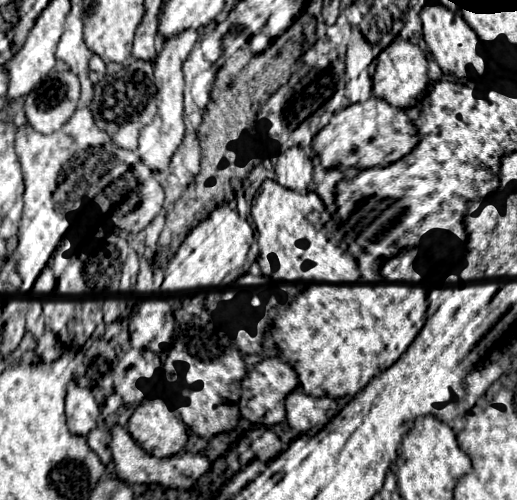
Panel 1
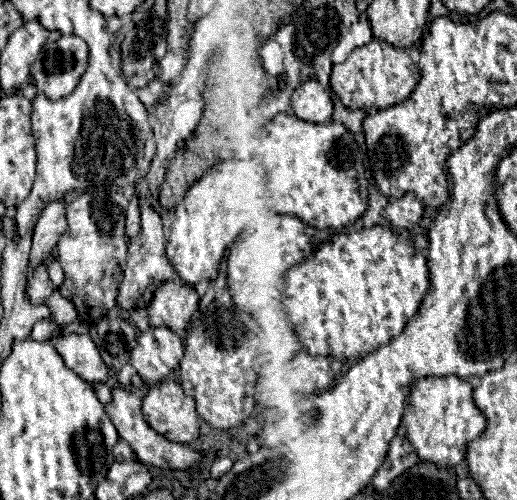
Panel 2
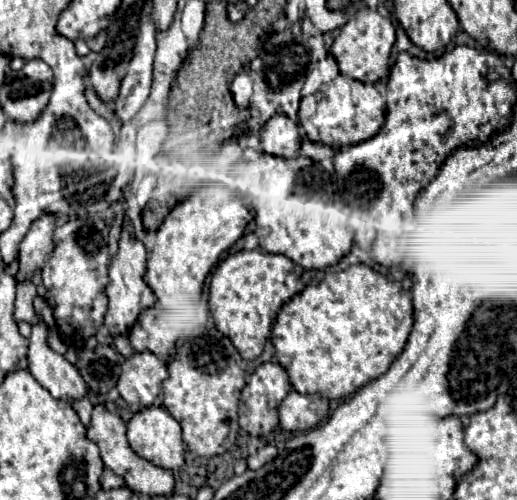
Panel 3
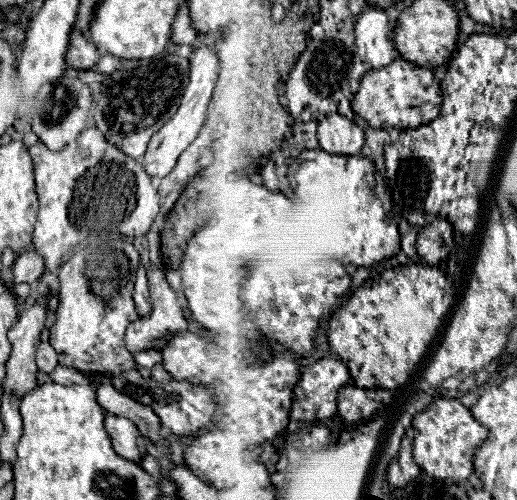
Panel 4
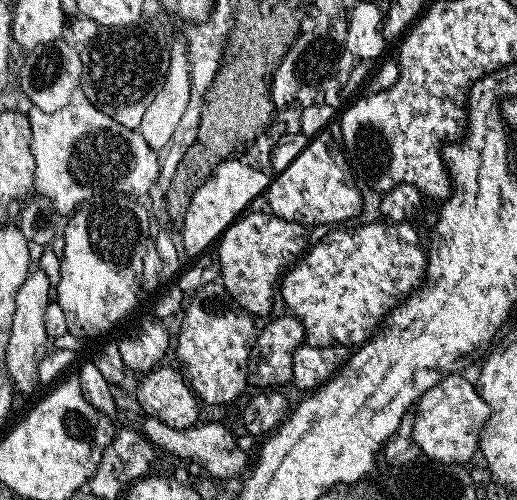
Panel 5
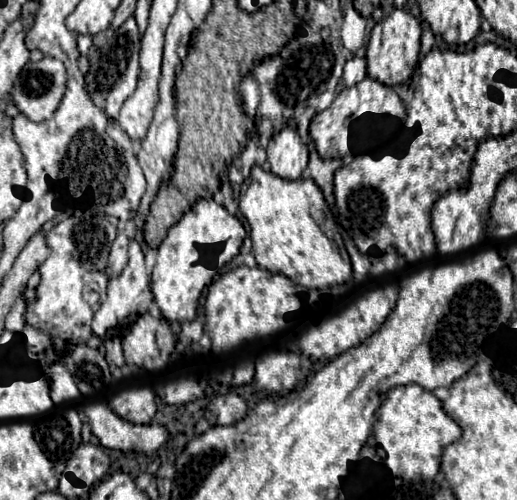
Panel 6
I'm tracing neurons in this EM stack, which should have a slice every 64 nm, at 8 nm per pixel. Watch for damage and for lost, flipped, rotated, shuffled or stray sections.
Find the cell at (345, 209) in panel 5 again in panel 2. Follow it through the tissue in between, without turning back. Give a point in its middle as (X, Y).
(317, 174)

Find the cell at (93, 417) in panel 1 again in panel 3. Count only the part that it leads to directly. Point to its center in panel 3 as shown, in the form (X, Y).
(53, 371)

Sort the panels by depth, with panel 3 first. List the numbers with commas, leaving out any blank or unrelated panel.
3, 2, 6, 1, 4, 5

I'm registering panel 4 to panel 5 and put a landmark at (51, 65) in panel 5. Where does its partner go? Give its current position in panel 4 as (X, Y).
(60, 102)

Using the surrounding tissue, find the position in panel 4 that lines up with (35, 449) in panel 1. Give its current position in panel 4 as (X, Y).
(75, 455)

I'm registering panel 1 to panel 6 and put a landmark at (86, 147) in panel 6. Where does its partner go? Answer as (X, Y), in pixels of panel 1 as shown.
(94, 159)

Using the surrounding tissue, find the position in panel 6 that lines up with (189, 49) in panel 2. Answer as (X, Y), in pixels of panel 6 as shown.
(158, 56)

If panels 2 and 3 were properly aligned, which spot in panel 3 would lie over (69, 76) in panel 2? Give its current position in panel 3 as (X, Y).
(34, 101)

